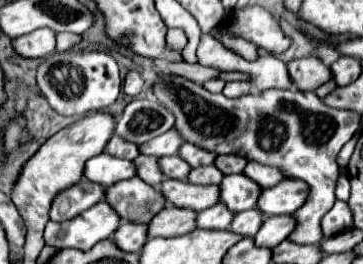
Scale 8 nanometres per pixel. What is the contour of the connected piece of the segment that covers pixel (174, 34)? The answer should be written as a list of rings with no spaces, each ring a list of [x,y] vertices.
[[[170,28],[168,30],[168,44],[172,50],[182,50],[186,46],[186,34],[180,28]]]

